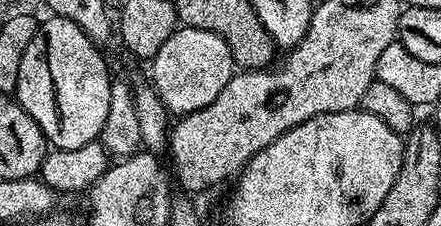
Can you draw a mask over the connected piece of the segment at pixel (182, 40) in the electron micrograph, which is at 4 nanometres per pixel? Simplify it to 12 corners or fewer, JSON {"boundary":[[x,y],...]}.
{"boundary":[[182,25],[152,58],[168,113],[207,108],[233,79],[223,36]]}

